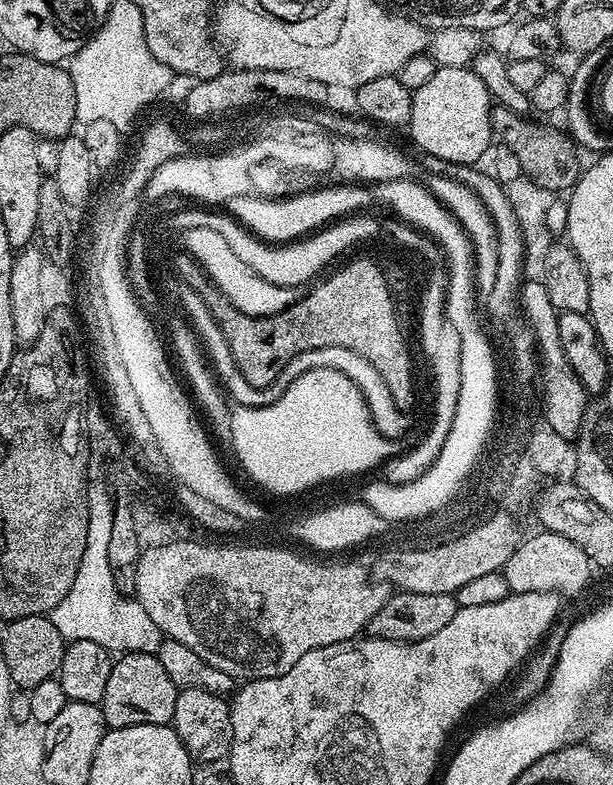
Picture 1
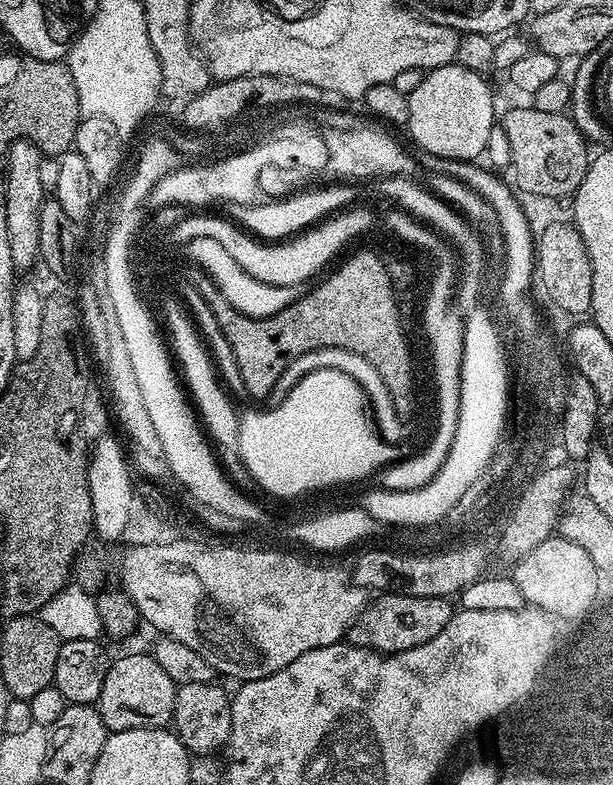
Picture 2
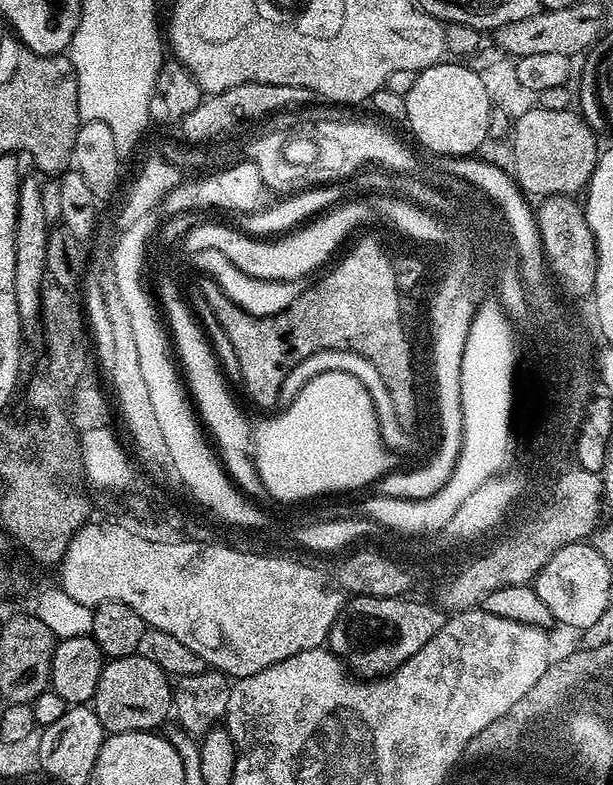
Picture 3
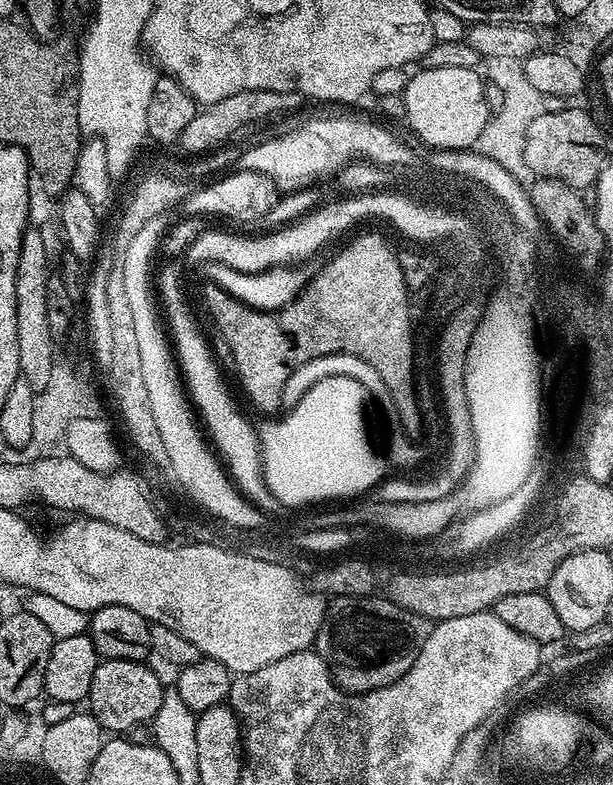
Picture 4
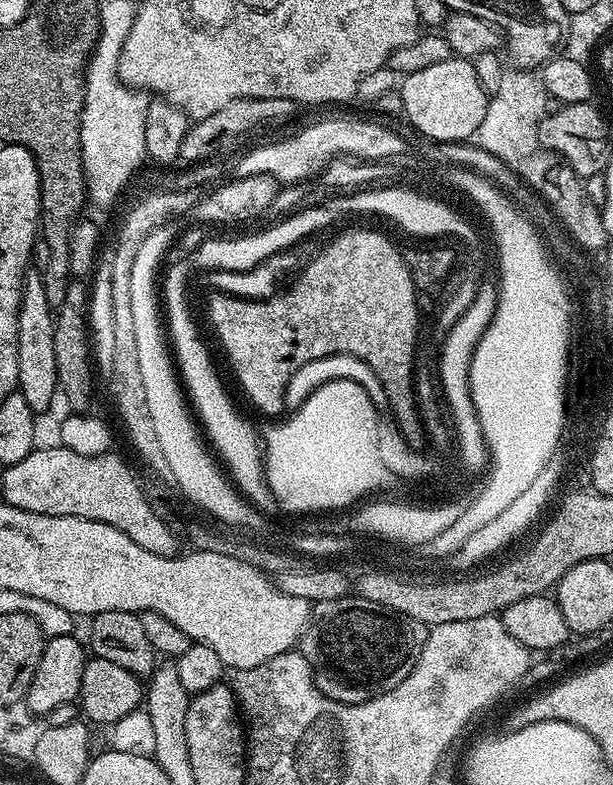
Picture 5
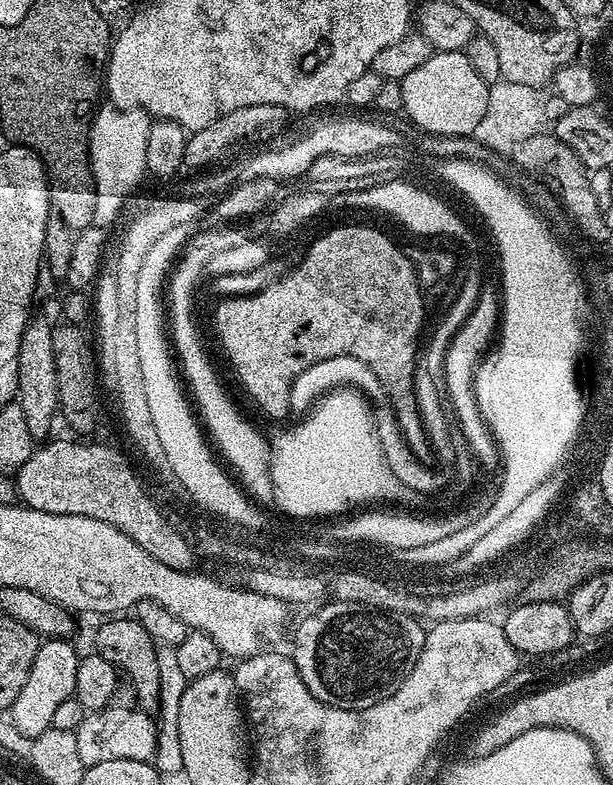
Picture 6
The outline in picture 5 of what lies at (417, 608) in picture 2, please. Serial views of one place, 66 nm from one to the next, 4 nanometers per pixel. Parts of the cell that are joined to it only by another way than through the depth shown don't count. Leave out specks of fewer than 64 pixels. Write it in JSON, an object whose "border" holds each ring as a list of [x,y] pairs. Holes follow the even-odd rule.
{"border":[[[345,598],[343,600],[327,600],[315,605],[310,612],[311,623],[304,635],[300,637],[298,651],[310,662],[312,677],[328,698],[334,698],[343,704],[357,704],[386,694],[386,690],[394,690],[410,670],[418,662],[418,654],[422,654],[422,646],[426,642],[429,629],[414,618],[406,618],[403,613],[389,608],[377,608],[368,600]]]}

